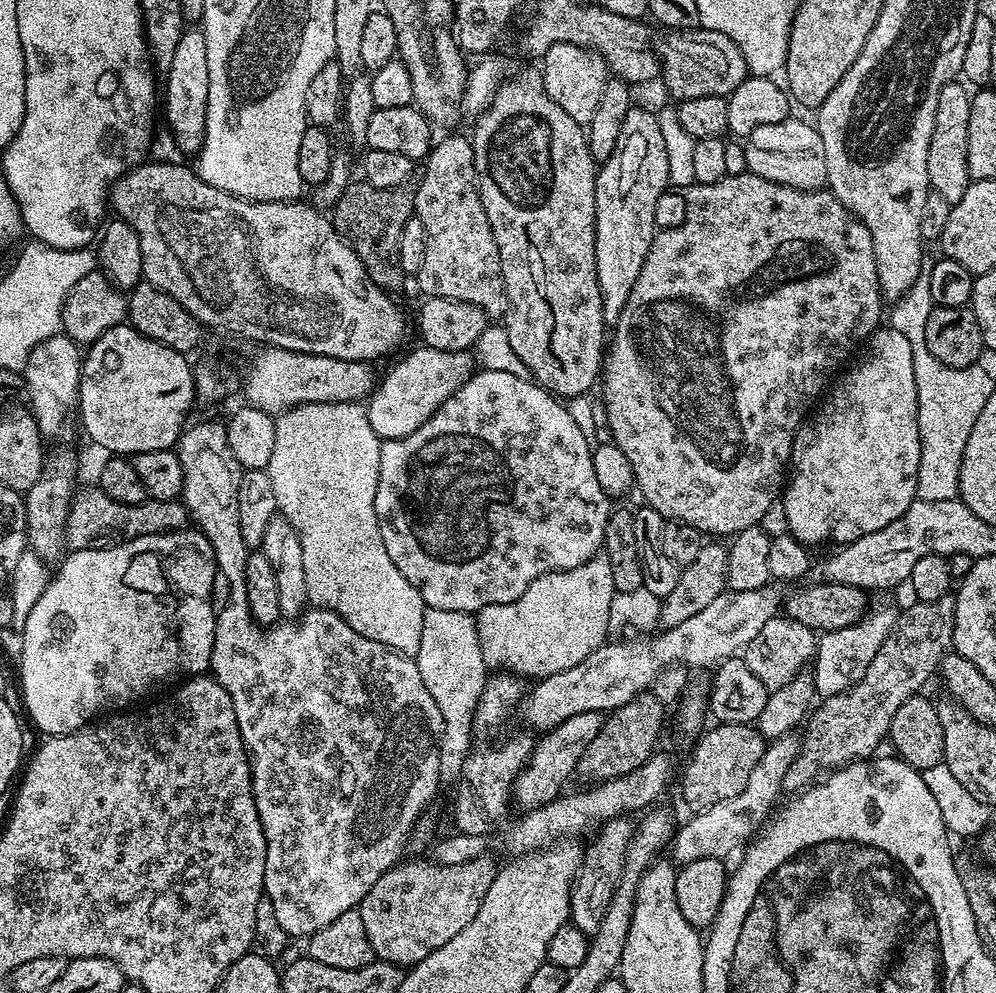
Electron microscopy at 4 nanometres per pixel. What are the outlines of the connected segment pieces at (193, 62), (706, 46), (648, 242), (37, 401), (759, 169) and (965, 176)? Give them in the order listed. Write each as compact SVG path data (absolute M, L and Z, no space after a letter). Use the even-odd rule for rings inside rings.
M185 27L178 46L174 49L174 59L170 70L162 80L162 112L168 119L172 140L184 152L199 153L204 146L206 134L206 106L210 98L210 65L206 58L206 38L203 27Z
M699 26L691 30L668 30L663 34L665 36L661 40L659 37L655 45L656 55L660 57L660 76L669 94L676 96L677 101L707 96L727 98L742 81L748 79L750 73L746 58L742 58L742 50L738 50L726 34Z
M634 106L624 115L622 134L618 134L618 146L614 146L614 154L599 165L596 174L596 241L594 242L594 258L598 286L602 294L604 319L614 322L618 314L622 314L622 306L626 306L626 298L630 298L630 290L634 282L638 282L638 274L642 270L642 262L646 262L646 254L656 237L656 203L660 200L664 188L669 187L668 163L666 162L666 142L662 139L662 126L656 121L657 113L647 112L640 106Z
M57 334L32 347L28 363L22 369L26 400L32 403L30 414L40 427L40 435L52 442L68 442L72 436L74 409L80 402L82 348L70 337Z
M789 118L782 122L770 122L770 126L758 126L743 141L748 171L775 184L797 188L803 192L823 189L828 182L826 174L826 150L822 150L822 138L811 123Z
M960 82L942 86L938 94L938 107L934 109L934 134L930 134L930 154L926 154L929 189L942 194L942 198L946 198L946 202L951 205L957 204L962 194L966 194L972 180L970 166L966 162L966 142L970 142L970 106L972 105L972 96L967 90L969 91Z

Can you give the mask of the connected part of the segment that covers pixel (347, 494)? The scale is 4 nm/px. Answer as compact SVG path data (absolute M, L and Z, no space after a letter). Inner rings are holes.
M363 403L355 404L299 404L297 408L287 409L275 417L274 454L270 454L270 462L266 469L271 484L274 486L274 498L279 515L284 516L298 530L298 538L302 538L302 563L306 569L306 586L308 599L317 608L329 608L342 617L358 634L370 638L379 644L385 644L393 652L402 656L415 657L418 646L422 642L422 618L426 607L422 594L394 566L390 554L386 554L386 542L382 542L382 530L378 526L378 514L374 514L374 494L378 490L378 470L380 469L380 446L382 440L376 436L370 426L367 407Z

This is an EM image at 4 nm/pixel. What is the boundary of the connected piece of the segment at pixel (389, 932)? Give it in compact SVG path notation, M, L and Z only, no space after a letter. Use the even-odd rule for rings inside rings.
M481 855L464 865L400 862L382 874L382 878L370 886L366 898L362 898L358 906L362 914L362 926L366 926L366 938L370 938L370 946L377 957L397 966L411 966L434 954L434 950L446 946L446 942L450 942L450 938L459 934L474 919L474 914L478 914L478 906L488 889L488 881L496 877L498 864L486 859L485 855Z

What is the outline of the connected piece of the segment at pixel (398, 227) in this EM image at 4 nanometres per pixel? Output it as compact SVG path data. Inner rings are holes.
M353 182L331 209L332 223L342 230L368 276L379 288L393 290L406 280L402 262L398 258L398 242L402 238L402 226L406 226L406 222L414 215L415 207L415 183L409 182L397 188L379 188L367 182Z

